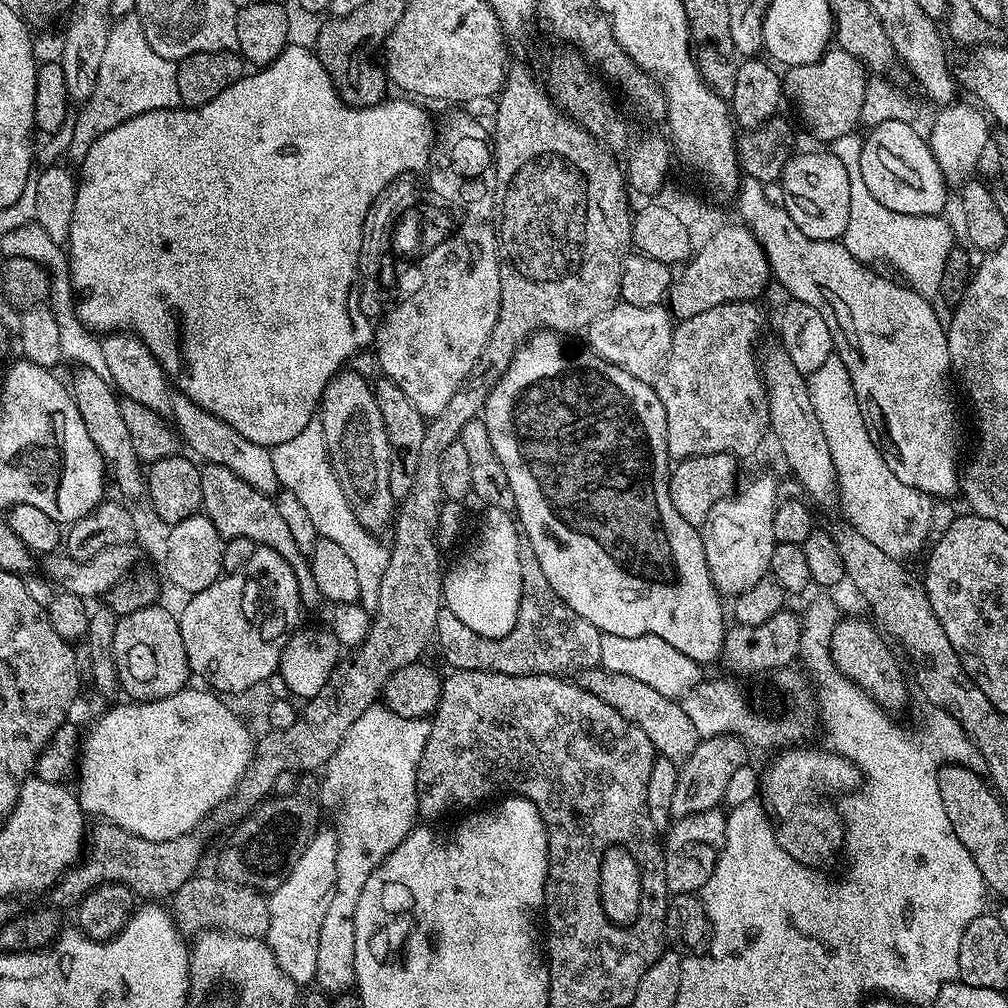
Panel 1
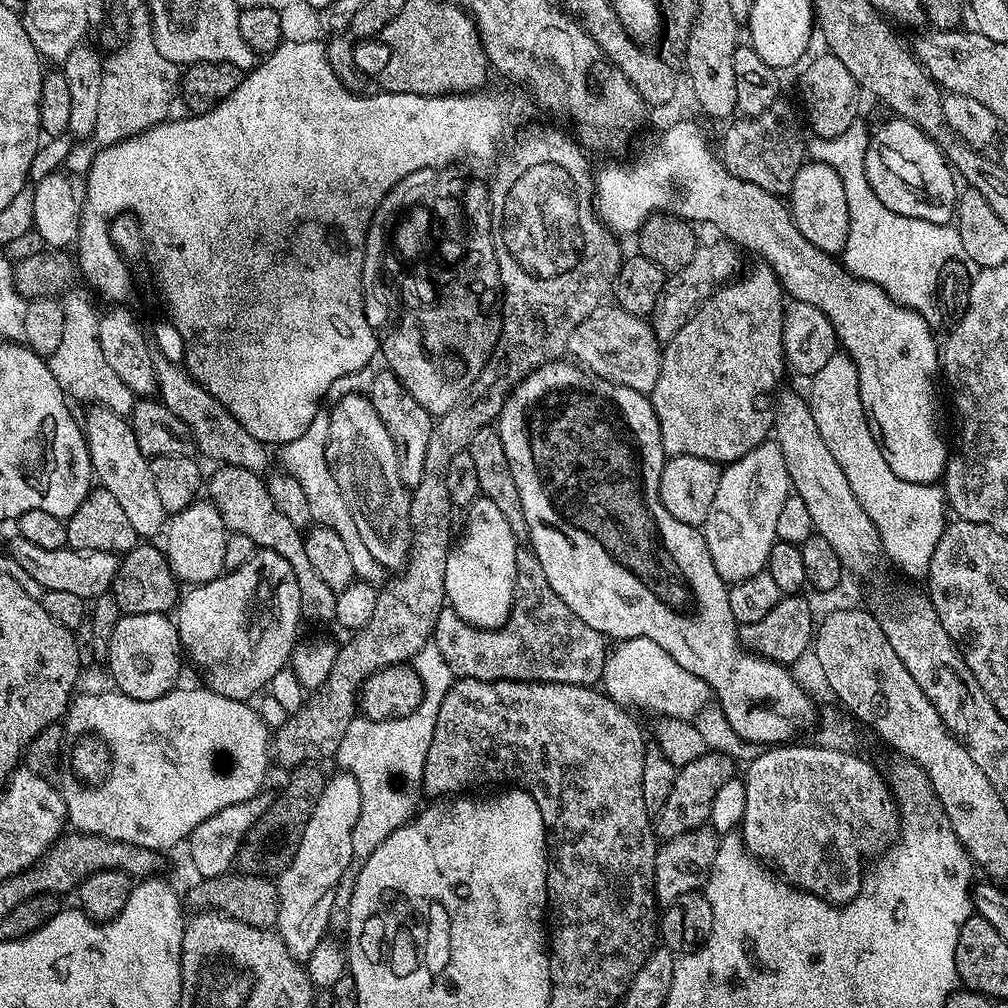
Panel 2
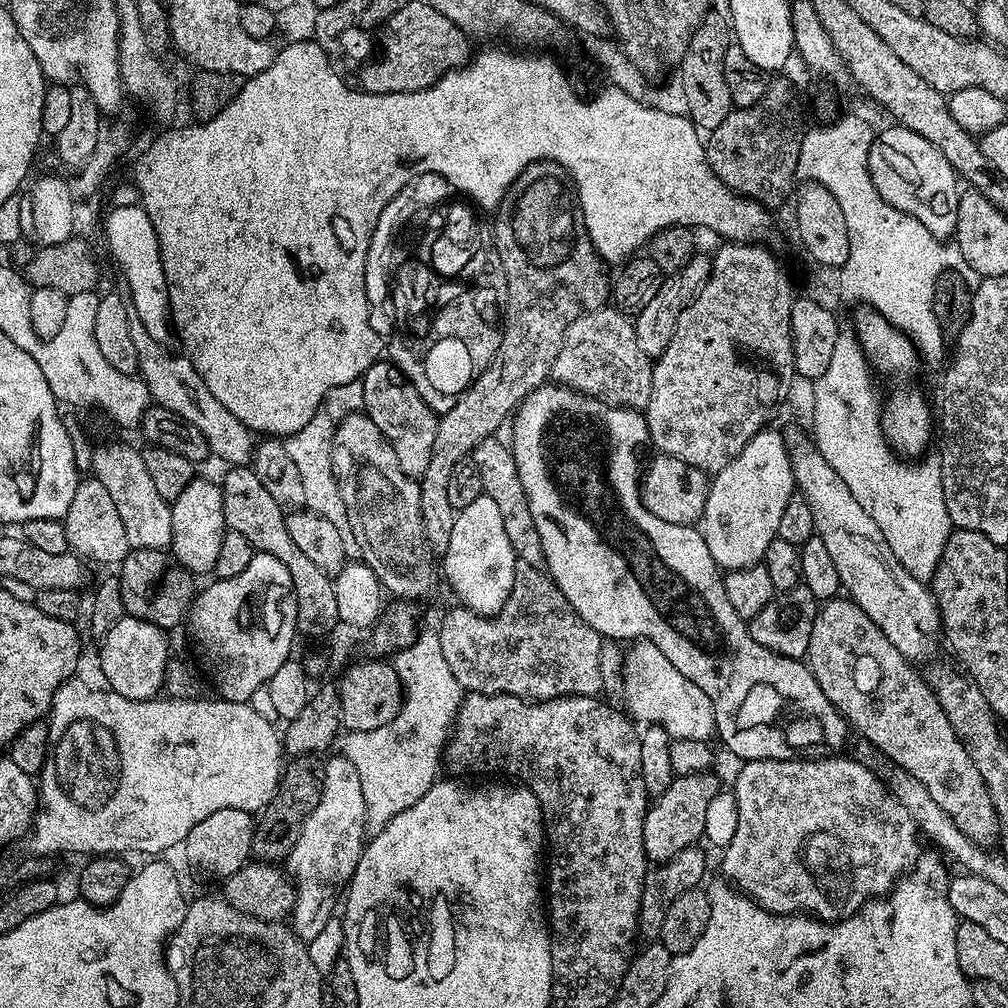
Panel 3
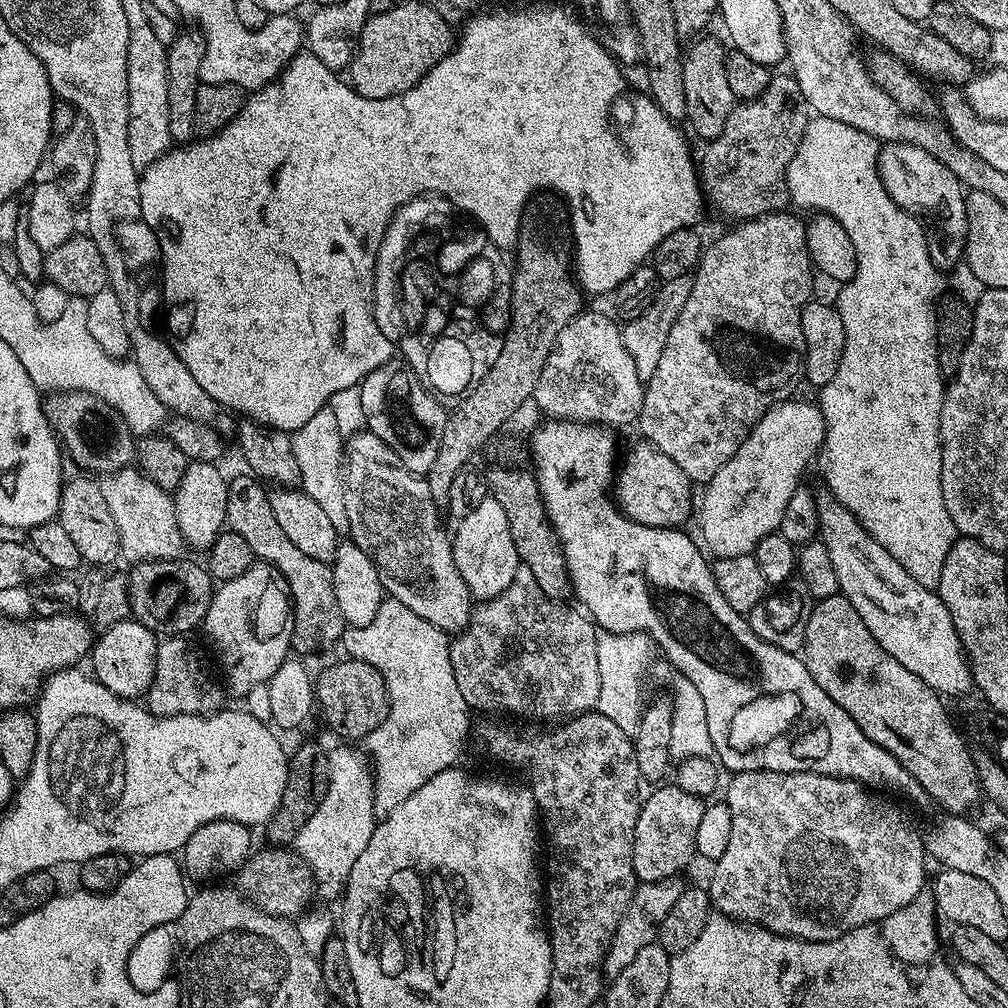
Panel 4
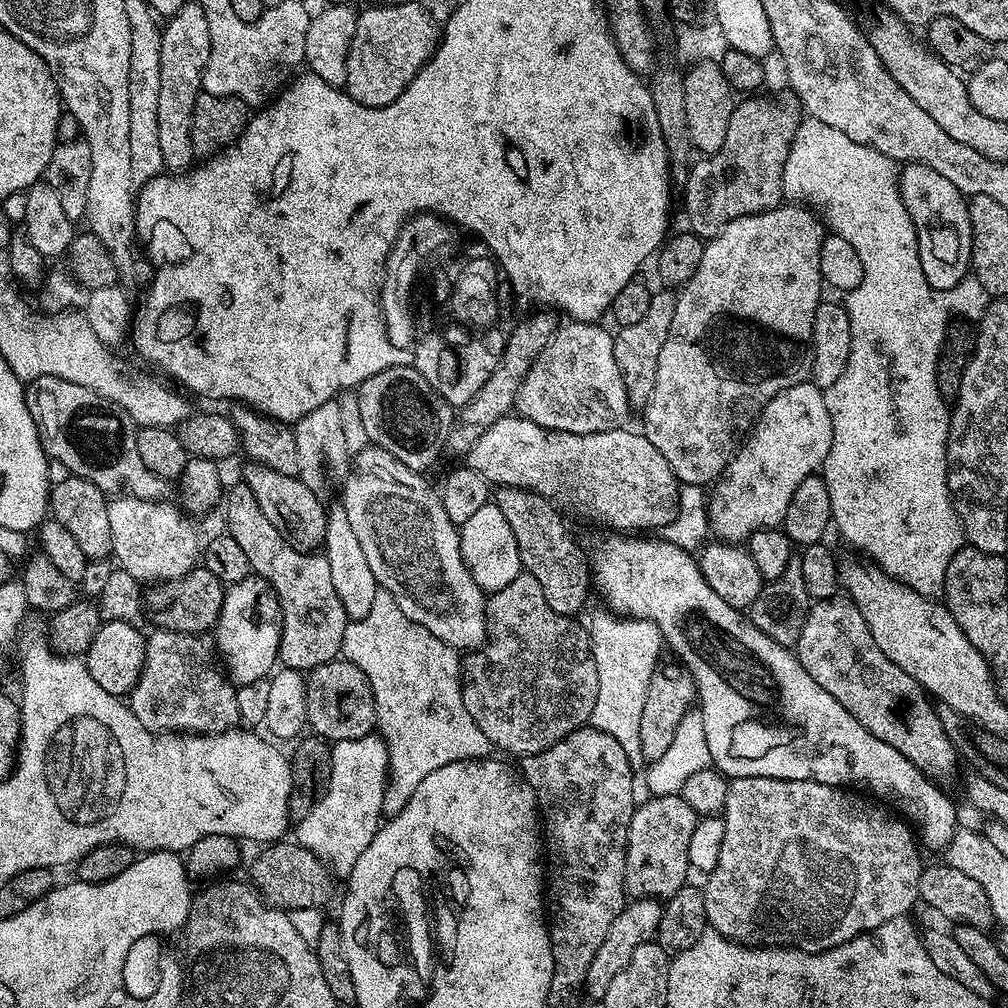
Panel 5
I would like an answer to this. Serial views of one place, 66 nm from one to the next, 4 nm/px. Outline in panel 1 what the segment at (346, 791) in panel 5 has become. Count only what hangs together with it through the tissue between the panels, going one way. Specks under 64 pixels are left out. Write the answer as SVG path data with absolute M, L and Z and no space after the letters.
M321 827L312 835L312 841L302 850L302 858L294 862L286 879L268 896L270 926L266 942L272 947L278 966L298 986L312 984L318 966L318 934L322 934L322 918L330 910L330 898L334 898L338 874L338 842L331 827Z

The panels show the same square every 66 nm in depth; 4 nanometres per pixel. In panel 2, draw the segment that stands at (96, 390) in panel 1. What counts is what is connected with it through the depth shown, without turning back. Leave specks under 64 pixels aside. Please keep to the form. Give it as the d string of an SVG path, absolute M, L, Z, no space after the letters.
M92 406L87 409L84 420L82 416L82 427L84 429L84 440L88 443L88 453L92 459L92 471L99 487L110 490L111 496L122 506L122 511L126 514L126 519L130 521L130 526L134 526L137 537L156 538L165 531L166 513L162 502L158 499L158 493L154 487L154 482L150 478L149 457L138 450L138 441L134 439L134 430L128 425L127 419L123 416L116 416L108 408Z

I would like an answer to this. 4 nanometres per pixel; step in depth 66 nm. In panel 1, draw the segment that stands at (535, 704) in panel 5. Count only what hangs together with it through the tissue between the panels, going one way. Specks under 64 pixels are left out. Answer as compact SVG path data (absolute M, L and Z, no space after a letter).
M521 539L520 561L522 562L522 598L514 630L502 638L482 638L470 630L450 610L441 607L436 623L435 643L440 643L440 652L449 665L455 670L486 670L498 674L550 674L563 677L565 674L579 674L588 668L599 665L602 634L593 624L586 622L550 586L550 578L542 574L542 566L538 566L538 558L534 554L534 546L528 539Z

